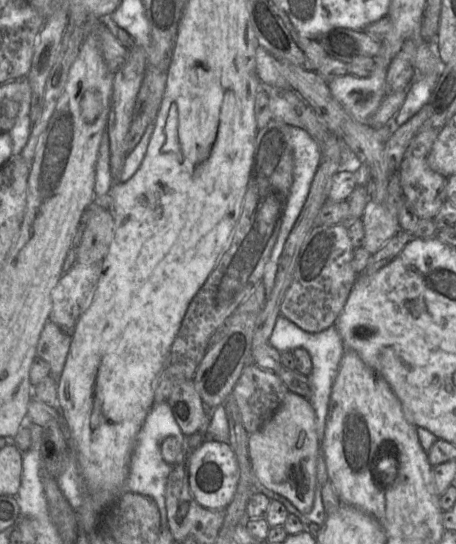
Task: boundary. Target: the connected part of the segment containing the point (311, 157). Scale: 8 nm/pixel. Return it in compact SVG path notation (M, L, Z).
M290 126L289 137L290 137L291 145L293 148L293 159L294 159L293 182L290 189L290 195L288 198L288 202L287 202L285 213L284 213L283 221L280 227L280 231L279 231L276 243L270 254L270 257L265 265L264 273L261 280L265 288L266 298L274 287L275 278L276 278L277 269L278 269L278 262L282 254L284 245L306 202L313 178L320 164L320 161L322 159L319 145L305 130L302 130L294 126Z

